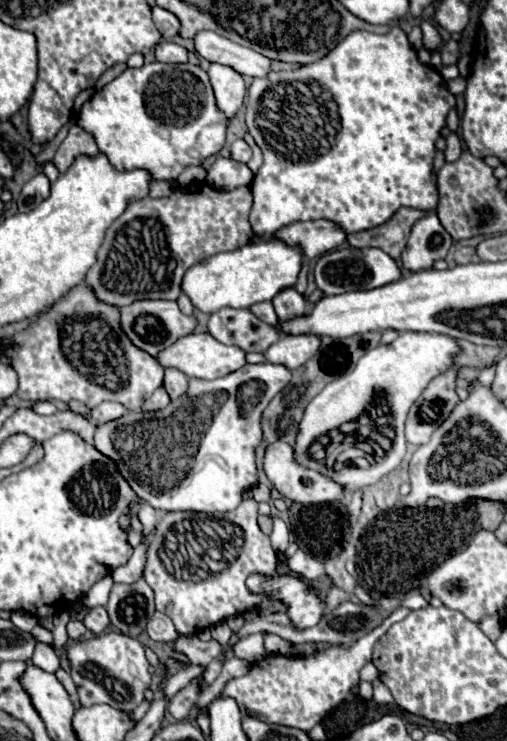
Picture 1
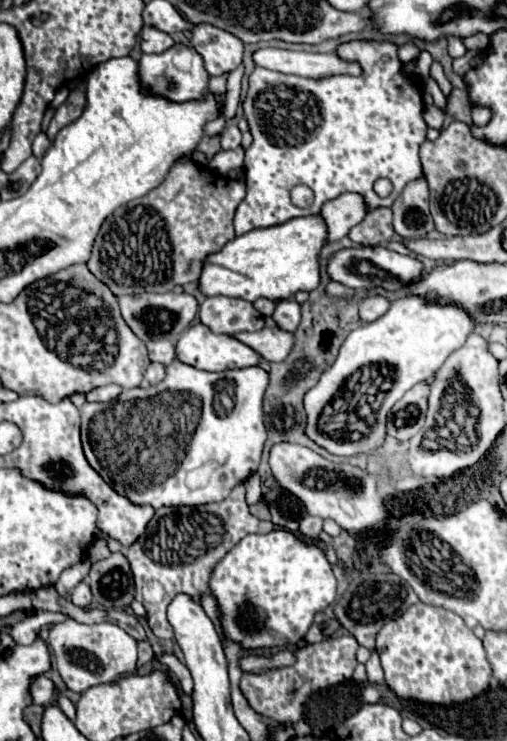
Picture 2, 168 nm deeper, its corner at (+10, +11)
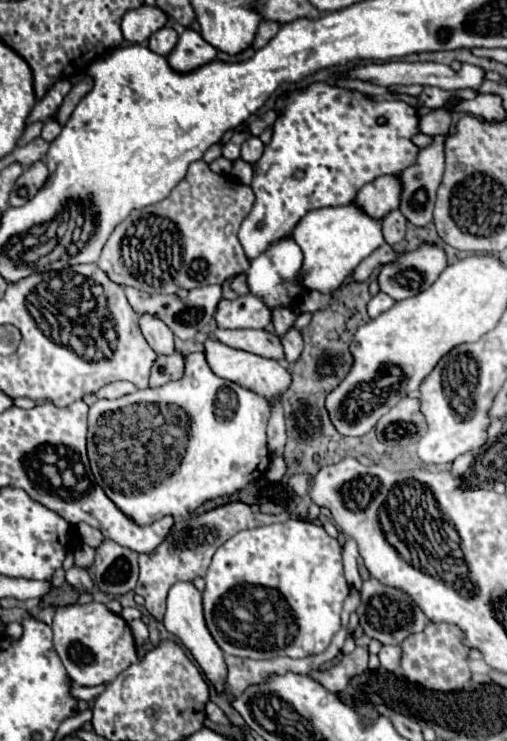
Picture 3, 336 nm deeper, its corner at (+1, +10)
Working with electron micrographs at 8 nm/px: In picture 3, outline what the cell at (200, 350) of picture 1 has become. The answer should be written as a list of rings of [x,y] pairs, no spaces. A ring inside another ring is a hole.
[[[207,340],[205,342],[205,358],[207,358],[211,370],[219,378],[231,380],[231,382],[235,382],[235,384],[239,384],[239,386],[263,396],[269,404],[277,402],[283,396],[283,392],[289,388],[289,384],[291,384],[291,374],[277,360],[269,360],[269,358],[255,356],[251,352],[229,348],[229,346],[221,344],[219,340]]]

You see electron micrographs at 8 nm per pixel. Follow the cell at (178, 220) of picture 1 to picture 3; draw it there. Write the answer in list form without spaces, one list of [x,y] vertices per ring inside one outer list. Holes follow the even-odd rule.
[[[203,160],[189,166],[187,176],[175,186],[175,190],[157,204],[143,210],[133,210],[109,236],[103,246],[97,266],[117,284],[135,286],[137,290],[149,294],[175,294],[179,288],[193,290],[207,284],[223,284],[235,274],[243,274],[249,260],[237,240],[239,226],[253,206],[253,190],[241,184],[235,176],[215,174]]]

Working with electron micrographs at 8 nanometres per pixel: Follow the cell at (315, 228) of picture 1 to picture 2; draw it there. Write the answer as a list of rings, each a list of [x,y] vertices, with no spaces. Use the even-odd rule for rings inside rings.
[[[342,193],[340,197],[324,203],[318,215],[326,223],[328,241],[336,243],[366,217],[366,207],[358,193]]]

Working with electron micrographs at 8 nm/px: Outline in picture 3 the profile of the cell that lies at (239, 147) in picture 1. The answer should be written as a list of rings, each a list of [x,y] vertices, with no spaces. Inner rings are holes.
[[[237,132],[237,134],[233,134],[233,138],[223,146],[223,158],[235,162],[235,160],[241,156],[243,138],[249,138],[249,134],[247,134],[247,132]]]

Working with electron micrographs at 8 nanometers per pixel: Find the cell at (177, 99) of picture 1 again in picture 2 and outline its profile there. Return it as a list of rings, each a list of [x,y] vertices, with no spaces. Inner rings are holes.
[[[174,45],[158,55],[142,55],[138,61],[138,73],[140,73],[140,87],[144,91],[156,97],[164,97],[172,103],[202,101],[208,95],[208,73],[202,65],[202,57],[192,47]]]

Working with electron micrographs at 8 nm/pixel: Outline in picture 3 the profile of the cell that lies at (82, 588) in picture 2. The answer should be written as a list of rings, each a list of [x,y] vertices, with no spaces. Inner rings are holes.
[[[73,566],[73,568],[69,568],[69,570],[65,572],[65,578],[67,578],[67,582],[69,582],[73,588],[77,588],[79,592],[93,592],[93,582],[91,582],[91,578],[89,578],[89,574],[87,574],[85,568]]]

